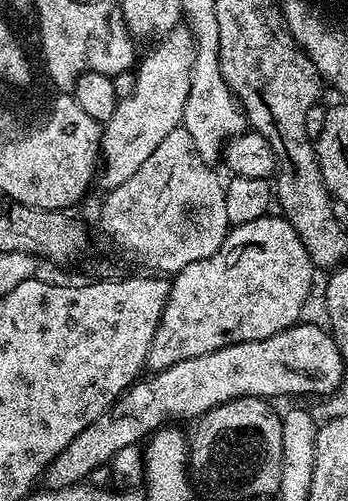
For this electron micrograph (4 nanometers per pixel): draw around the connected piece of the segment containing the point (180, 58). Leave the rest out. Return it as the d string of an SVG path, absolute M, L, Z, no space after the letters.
M179 26L161 37L159 48L154 48L136 64L135 89L132 94L119 99L116 114L106 121L102 130L100 153L100 184L109 190L128 182L152 150L172 134L182 123L184 102L188 102L188 90L194 65L194 36L189 28Z

